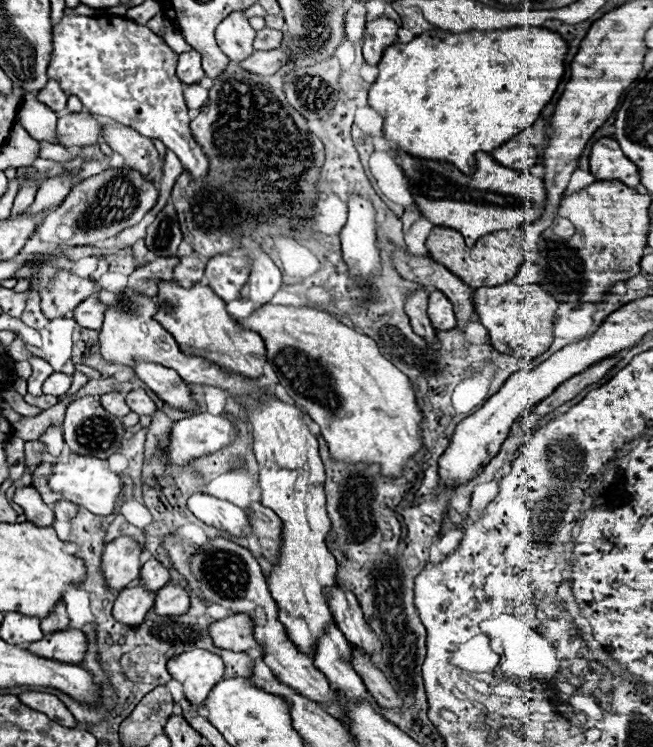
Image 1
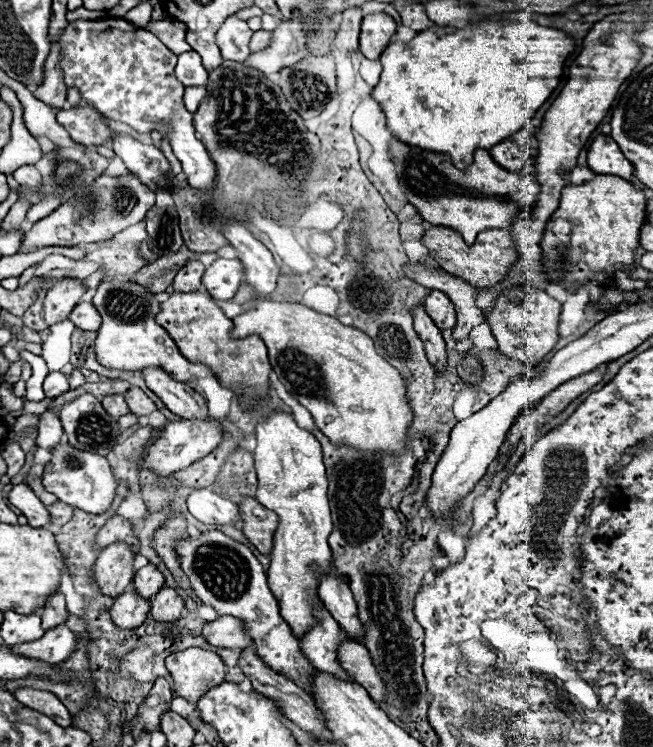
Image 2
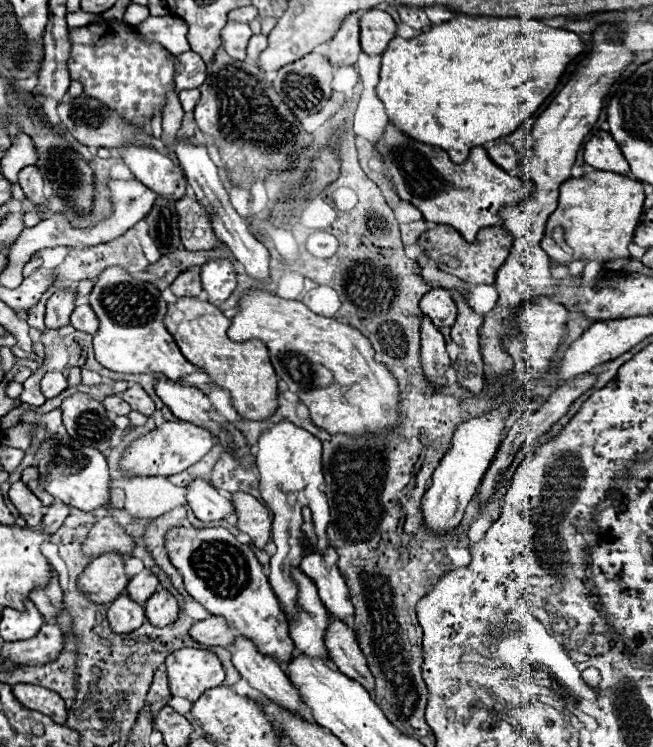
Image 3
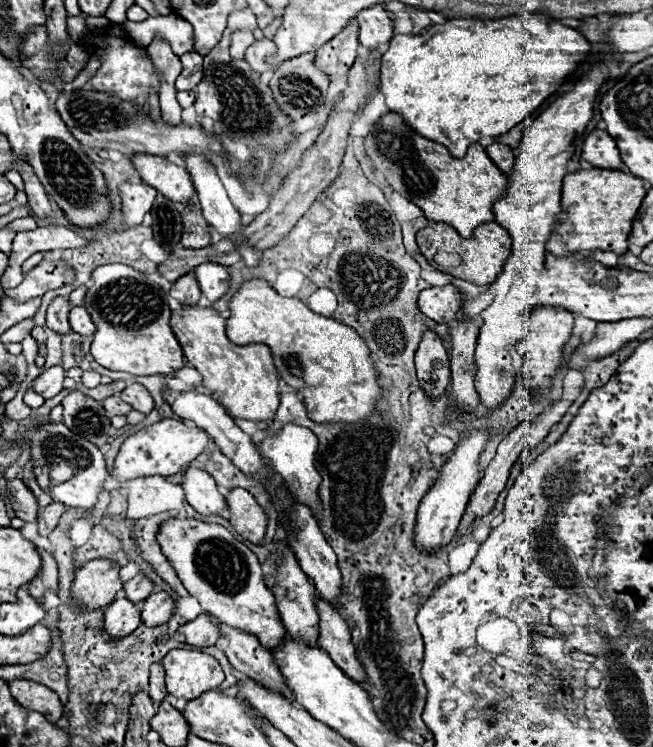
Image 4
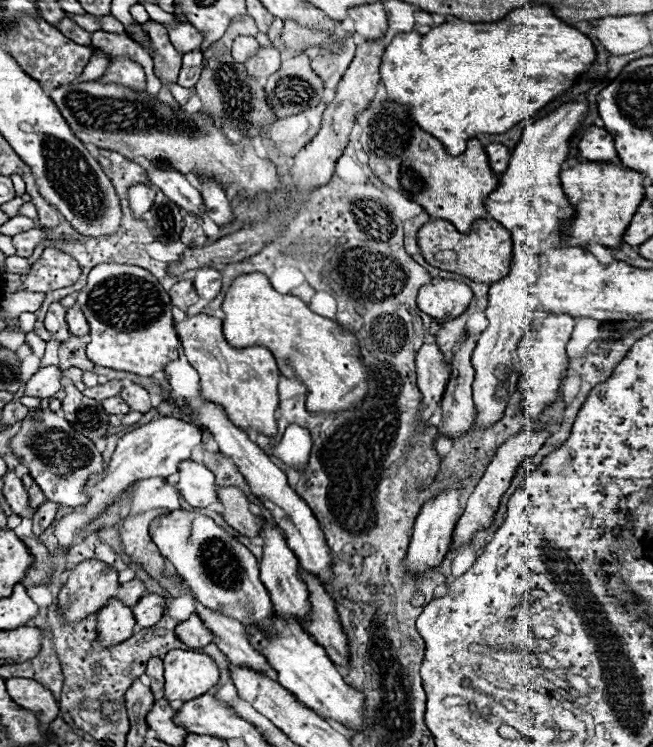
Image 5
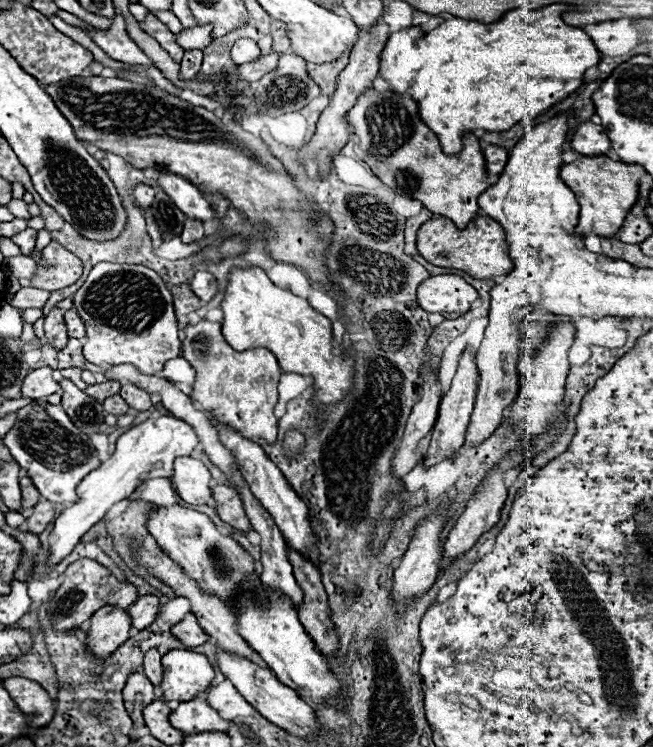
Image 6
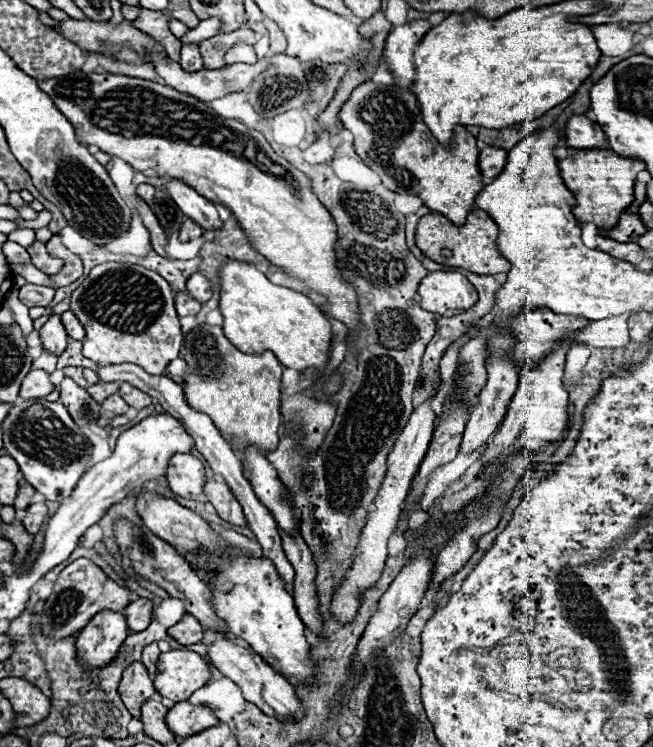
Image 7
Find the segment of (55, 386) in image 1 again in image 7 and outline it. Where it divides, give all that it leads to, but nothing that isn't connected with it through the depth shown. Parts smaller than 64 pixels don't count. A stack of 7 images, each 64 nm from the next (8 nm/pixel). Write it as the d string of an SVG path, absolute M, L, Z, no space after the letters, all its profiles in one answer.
M30 370L28 376L22 382L20 398L24 398L24 400L28 400L28 398L46 398L52 390L54 390L54 386L50 384L48 374L44 370Z

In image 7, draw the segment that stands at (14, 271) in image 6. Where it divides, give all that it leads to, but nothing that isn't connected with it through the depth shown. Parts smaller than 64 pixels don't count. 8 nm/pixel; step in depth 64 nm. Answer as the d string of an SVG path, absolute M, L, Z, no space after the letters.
M24 264L24 266L14 266L14 270L20 274L20 276L24 276L26 278L26 282L30 282L30 284L40 284L40 286L54 286L54 282L44 274L44 272L40 272L34 264Z

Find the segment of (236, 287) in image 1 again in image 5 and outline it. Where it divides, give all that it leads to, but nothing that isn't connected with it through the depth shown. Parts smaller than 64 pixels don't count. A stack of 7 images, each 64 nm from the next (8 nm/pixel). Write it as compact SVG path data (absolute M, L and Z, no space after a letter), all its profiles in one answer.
M202 266L198 268L196 276L194 276L194 288L198 292L200 298L206 298L206 300L214 300L216 294L220 292L222 288L222 282L220 282L220 270L212 268L212 266Z

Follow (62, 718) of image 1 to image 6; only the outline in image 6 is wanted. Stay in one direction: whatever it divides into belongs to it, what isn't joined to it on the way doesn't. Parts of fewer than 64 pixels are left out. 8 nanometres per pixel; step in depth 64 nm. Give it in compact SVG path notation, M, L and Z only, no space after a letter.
M6 678L2 680L2 686L8 690L10 698L24 714L34 716L30 718L30 726L40 728L52 720L54 702L40 684L26 678Z

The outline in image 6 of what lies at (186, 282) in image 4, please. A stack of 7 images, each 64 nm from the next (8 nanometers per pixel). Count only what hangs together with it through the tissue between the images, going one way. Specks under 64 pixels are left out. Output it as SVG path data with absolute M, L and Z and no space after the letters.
M180 284L180 286L174 286L170 288L172 296L174 296L174 308L176 308L176 314L190 314L194 310L200 308L200 300L198 296L190 290L188 284Z

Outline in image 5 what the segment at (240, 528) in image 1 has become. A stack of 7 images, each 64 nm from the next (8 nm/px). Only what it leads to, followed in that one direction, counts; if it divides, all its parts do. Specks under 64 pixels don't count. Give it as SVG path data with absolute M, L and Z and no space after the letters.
M184 460L178 466L178 490L180 496L196 508L208 508L210 504L218 504L218 494L214 486L214 474L194 460Z

